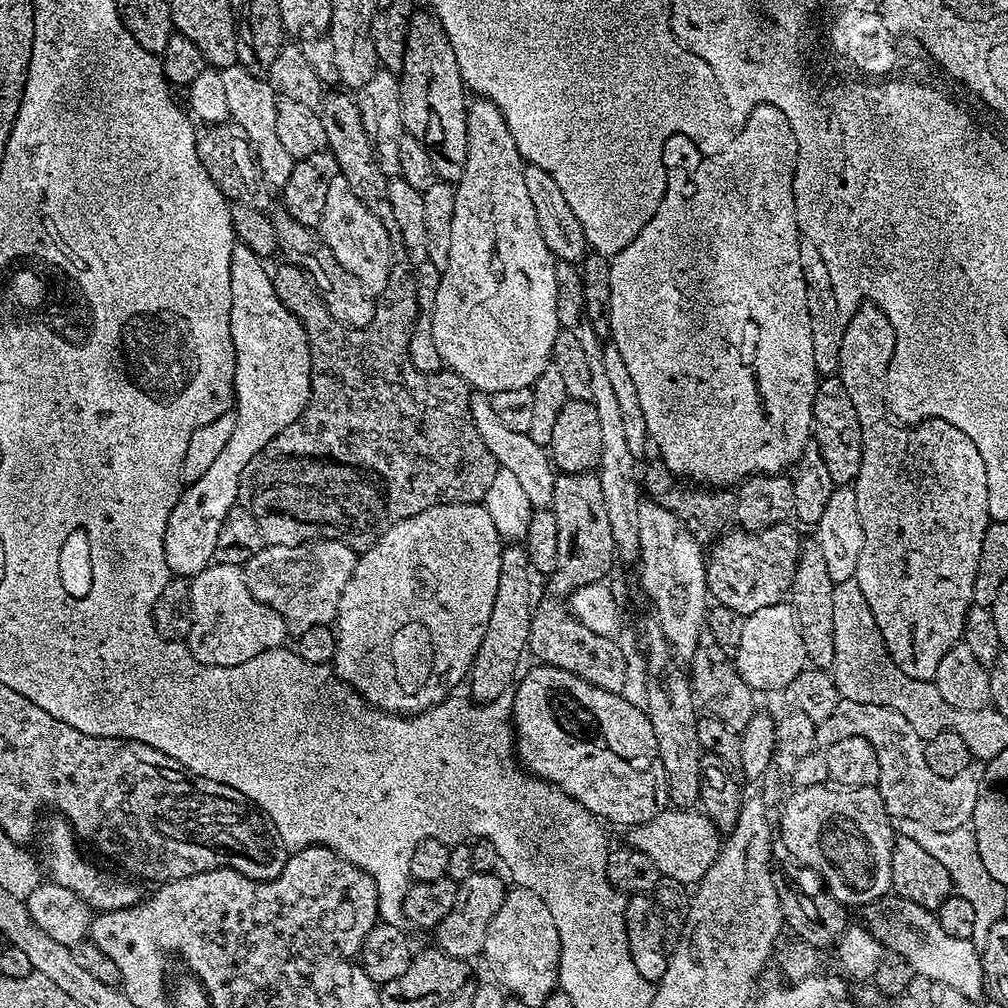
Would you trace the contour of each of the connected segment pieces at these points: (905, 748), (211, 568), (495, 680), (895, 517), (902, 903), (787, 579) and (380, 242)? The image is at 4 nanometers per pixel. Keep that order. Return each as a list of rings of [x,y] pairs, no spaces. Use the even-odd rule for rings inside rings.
[[[841,699],[840,707],[816,725],[816,743],[821,749],[834,746],[847,736],[865,736],[876,752],[878,791],[884,806],[893,817],[912,817],[936,830],[960,830],[971,821],[984,778],[984,768],[969,766],[954,778],[942,778],[926,766],[925,741],[902,718],[885,704],[860,704]]]
[[[215,562],[208,565],[206,570],[202,570],[198,575],[191,577],[189,583],[189,606],[191,608],[192,622],[194,625],[194,655],[200,664],[209,664],[210,666],[222,666],[223,668],[233,668],[234,666],[242,666],[242,662],[250,662],[250,658],[258,658],[258,654],[262,654],[266,650],[274,650],[281,647],[285,643],[284,640],[288,636],[288,624],[284,613],[276,611],[270,604],[263,604],[258,598],[250,592],[248,579],[244,577],[244,569],[239,564],[217,564]]]
[[[520,542],[509,543],[500,554],[500,578],[494,610],[470,669],[470,681],[472,680],[470,696],[473,701],[497,700],[509,691],[514,680],[512,675],[520,664],[520,655],[523,652],[525,654],[528,648],[532,615],[538,604],[536,580],[538,581],[538,573],[530,562],[525,545]],[[508,683],[510,683],[509,688]]]
[[[864,302],[853,312],[856,313],[853,314],[852,321],[848,325],[845,323],[840,333],[838,375],[840,381],[846,386],[846,392],[850,394],[850,402],[854,402],[854,410],[858,410],[858,422],[862,426],[862,466],[854,481],[858,494],[858,514],[862,514],[862,554],[858,554],[858,570],[854,578],[862,594],[866,594],[866,602],[874,614],[874,622],[896,667],[901,668],[910,678],[932,682],[936,679],[938,662],[942,662],[942,658],[952,649],[953,644],[963,637],[964,623],[968,620],[968,609],[974,604],[978,562],[982,554],[984,532],[990,523],[986,462],[982,462],[982,454],[978,454],[978,446],[974,446],[974,442],[966,434],[962,434],[962,430],[958,430],[958,426],[950,426],[950,422],[924,418],[919,423],[905,426],[893,419],[884,403],[884,393],[888,378],[888,364],[892,361],[896,345],[896,331],[894,326],[890,326],[886,314],[878,310],[878,306]]]
[[[896,898],[893,901],[880,924],[879,935],[883,943],[891,951],[899,952],[902,958],[906,958],[915,975],[924,976],[929,982],[935,982],[937,985],[940,983],[944,988],[958,990],[958,994],[966,994],[966,998],[971,1000],[983,1001],[986,977],[984,962],[977,945],[971,939],[949,934],[940,925],[939,915],[935,911],[909,900]]]
[[[781,522],[759,529],[755,533],[757,536],[725,531],[711,545],[712,553],[709,551],[706,556],[711,599],[742,617],[754,614],[754,610],[762,610],[762,606],[781,603],[789,595],[800,561],[802,539],[799,530],[795,523]]]
[[[339,175],[330,182],[330,194],[326,194],[326,214],[322,225],[322,239],[334,250],[334,258],[362,282],[368,291],[379,294],[384,291],[394,275],[392,269],[392,240],[384,229],[377,213],[372,212],[356,197],[354,190]]]

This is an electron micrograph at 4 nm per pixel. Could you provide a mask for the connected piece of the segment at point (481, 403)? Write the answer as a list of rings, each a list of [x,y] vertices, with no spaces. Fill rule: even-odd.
[[[473,395],[471,410],[472,420],[476,424],[478,434],[486,442],[490,454],[494,454],[497,465],[500,468],[510,470],[510,474],[514,474],[523,482],[524,489],[526,490],[527,497],[530,498],[533,509],[549,507],[552,504],[554,482],[557,477],[549,453],[538,442],[530,439],[527,432],[509,430],[494,414],[491,399],[487,395]]]

